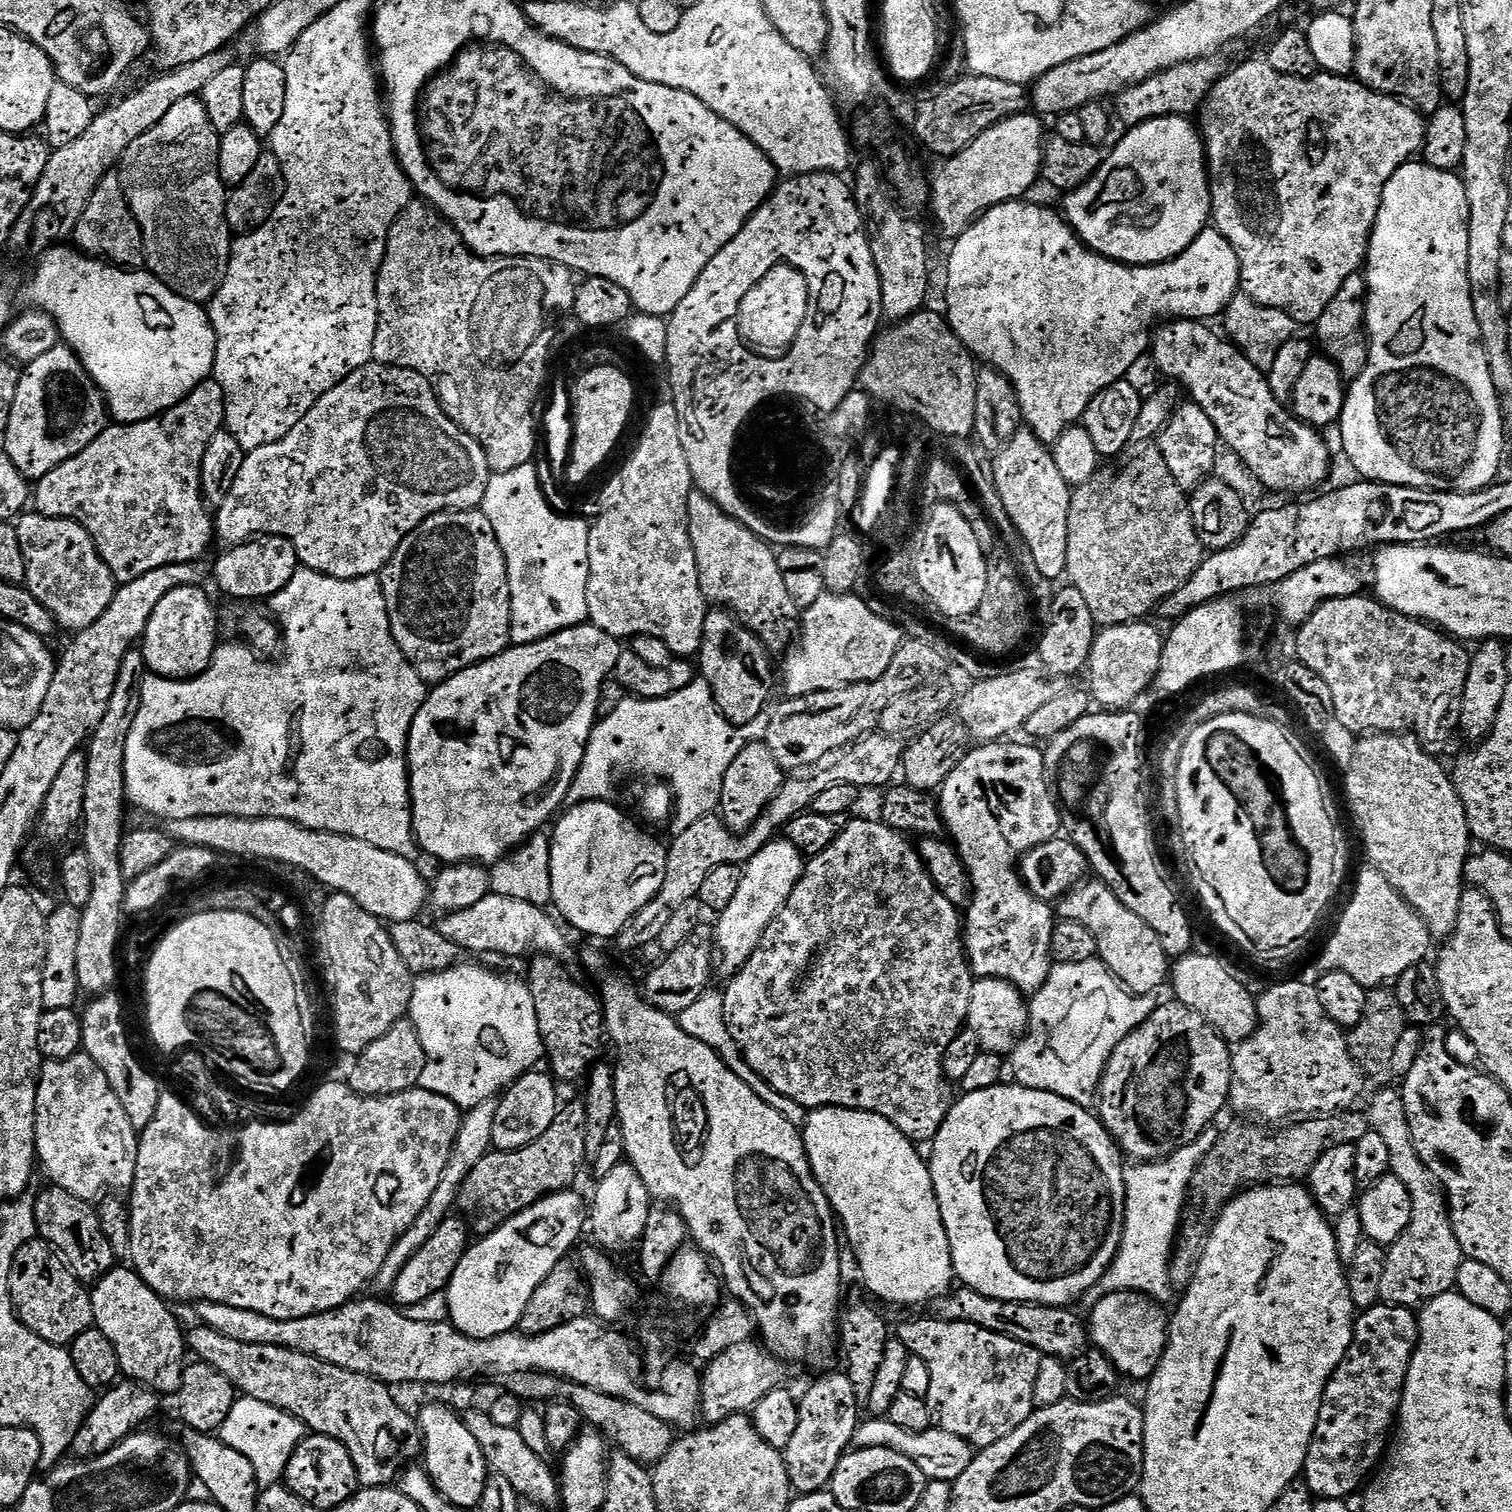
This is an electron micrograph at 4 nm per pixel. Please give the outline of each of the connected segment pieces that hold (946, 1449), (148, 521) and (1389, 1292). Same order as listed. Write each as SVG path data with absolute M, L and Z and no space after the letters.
M868 1418L856 1425L856 1433L852 1438L856 1448L889 1448L898 1450L898 1454L906 1454L927 1480L944 1480L954 1482L970 1466L974 1449L958 1434L946 1434L946 1430L930 1427L924 1432L907 1432L902 1426L894 1426L887 1418Z
M214 378L203 380L201 384L194 386L184 399L177 402L172 408L167 408L161 412L159 416L152 416L148 420L133 424L109 423L102 430L102 434L98 434L98 438L94 438L94 442L90 442L84 450L50 470L41 480L35 481L35 511L39 512L41 516L78 521L90 534L102 562L106 562L106 566L110 566L110 570L120 582L137 580L142 574L148 574L150 570L158 570L167 564L191 564L199 561L199 556L206 555L208 547L214 544L214 516L204 499L204 491L200 488L202 458L206 454L206 446L210 446L210 438L214 438L214 434L218 434L225 427L225 424L222 386Z
M1392 1086L1381 1087L1384 1089L1373 1098L1372 1109L1367 1109L1366 1115L1371 1131L1382 1134L1390 1150L1391 1175L1397 1176L1410 1194L1412 1217L1410 1226L1406 1226L1404 1233L1387 1249L1388 1261L1386 1274L1382 1274L1380 1298L1385 1304L1415 1309L1435 1296L1455 1289L1458 1266L1466 1257L1458 1246L1458 1238L1454 1238L1444 1189L1430 1174L1422 1158L1418 1158L1418 1150L1414 1150L1403 1095L1388 1087Z

